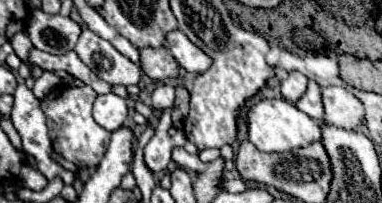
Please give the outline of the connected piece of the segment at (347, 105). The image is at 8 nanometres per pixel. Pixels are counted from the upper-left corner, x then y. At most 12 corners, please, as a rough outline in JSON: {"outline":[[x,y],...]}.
{"outline":[[323,88],[325,122],[363,124],[363,102],[347,88]]}

